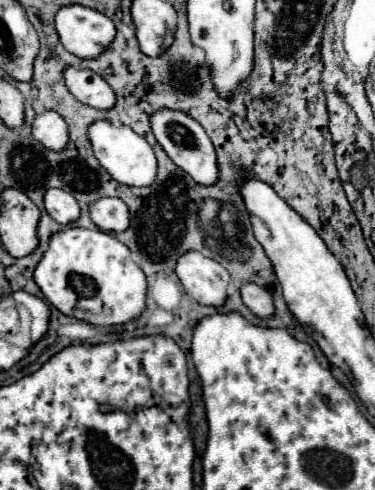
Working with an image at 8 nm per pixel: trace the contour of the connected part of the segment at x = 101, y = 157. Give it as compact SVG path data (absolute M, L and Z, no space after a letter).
M93 121L87 127L87 137L91 141L97 161L115 181L119 181L123 185L131 185L131 187L151 185L151 181L155 179L155 173L157 173L155 153L151 149L151 145L141 135L137 135L131 127L127 127L123 123L113 125L111 121Z

